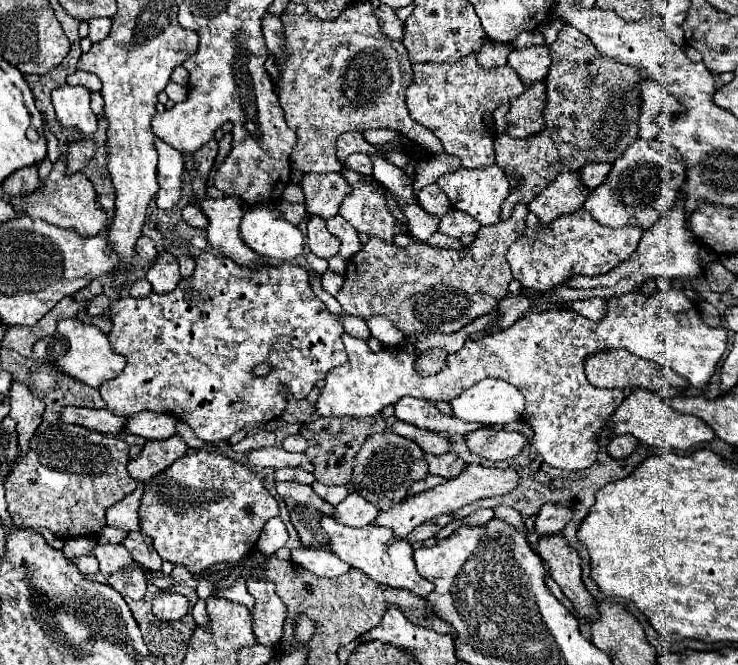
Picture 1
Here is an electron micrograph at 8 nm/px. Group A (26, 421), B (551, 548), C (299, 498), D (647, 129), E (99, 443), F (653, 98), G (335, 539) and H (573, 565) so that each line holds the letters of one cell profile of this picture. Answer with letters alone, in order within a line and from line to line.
A
B H
C
D F
E
G

